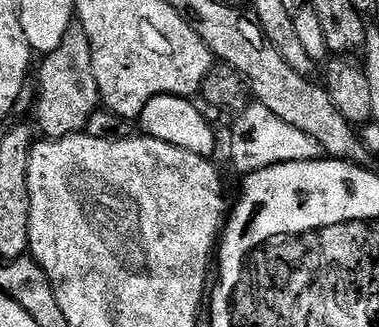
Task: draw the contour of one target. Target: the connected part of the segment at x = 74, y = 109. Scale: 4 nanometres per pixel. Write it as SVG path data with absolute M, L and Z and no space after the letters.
M72 26L61 40L61 44L51 53L44 55L41 62L43 65L40 68L38 65L37 68L39 88L37 87L33 107L33 117L35 116L36 120L34 123L37 128L37 123L39 123L38 131L48 140L60 140L66 136L80 135L86 129L89 118L93 118L93 114L100 111L101 108L97 78L93 78L93 50L89 46L89 38L85 34L85 30L78 26Z

